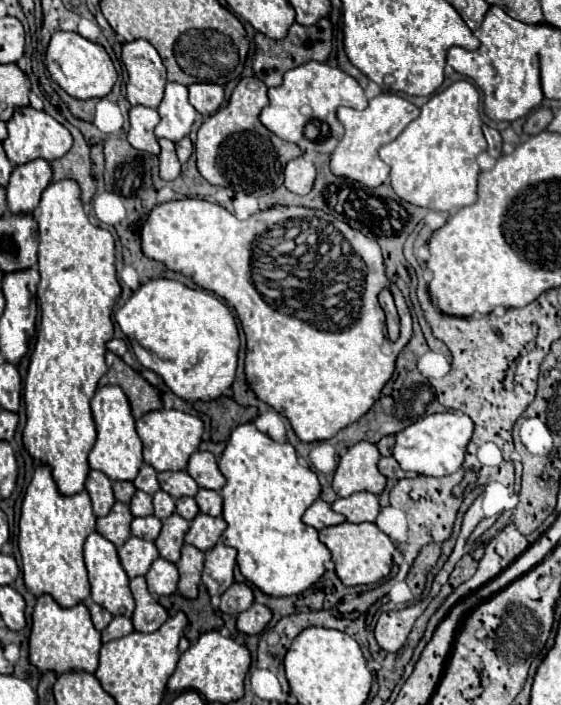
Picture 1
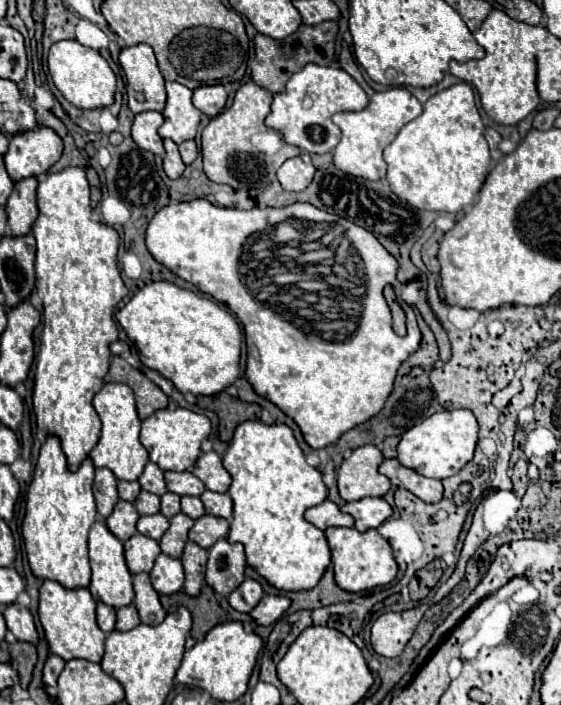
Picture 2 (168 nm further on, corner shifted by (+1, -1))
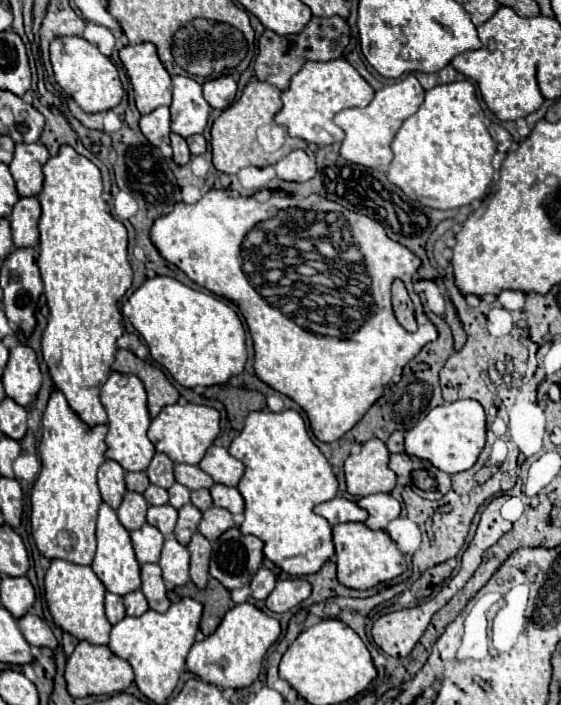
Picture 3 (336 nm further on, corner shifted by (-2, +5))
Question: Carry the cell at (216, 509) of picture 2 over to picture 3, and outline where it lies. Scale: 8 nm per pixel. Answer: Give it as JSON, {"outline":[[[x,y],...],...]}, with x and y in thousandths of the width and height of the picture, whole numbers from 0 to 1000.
{"outline":[[[381,687],[374,692],[374,701],[381,709],[381,718],[389,718],[389,721],[403,721],[414,729],[428,729],[435,723],[435,709],[421,692],[410,692],[399,687]]]}

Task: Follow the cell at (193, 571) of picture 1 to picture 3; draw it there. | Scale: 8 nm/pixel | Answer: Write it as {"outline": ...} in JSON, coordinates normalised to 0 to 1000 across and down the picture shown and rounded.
{"outline":[[[346,755],[335,772],[335,783],[339,783],[339,820],[353,834],[367,834],[374,769],[357,755]]]}

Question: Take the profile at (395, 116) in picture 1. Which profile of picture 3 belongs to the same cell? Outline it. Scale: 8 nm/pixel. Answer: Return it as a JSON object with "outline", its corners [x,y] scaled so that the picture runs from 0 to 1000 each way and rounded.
{"outline":[[[727,105],[713,116],[674,128],[667,142],[656,150],[620,153],[620,156],[602,159],[595,165],[595,173],[617,187],[617,196],[606,207],[606,221],[617,224],[620,230],[631,230],[642,235],[692,241],[692,235],[699,230],[695,201],[699,201],[702,190],[709,187],[709,182],[717,179],[717,173],[727,165],[734,165],[749,153],[752,145],[756,145],[756,125],[749,122],[749,116],[742,113],[738,105]]]}

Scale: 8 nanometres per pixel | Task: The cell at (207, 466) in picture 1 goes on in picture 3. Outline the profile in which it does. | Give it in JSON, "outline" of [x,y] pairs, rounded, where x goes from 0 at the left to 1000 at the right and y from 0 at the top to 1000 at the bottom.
{"outline":[[[378,630],[357,655],[357,664],[378,675],[381,684],[399,689],[421,689],[435,672],[435,658],[406,644],[392,630]]]}

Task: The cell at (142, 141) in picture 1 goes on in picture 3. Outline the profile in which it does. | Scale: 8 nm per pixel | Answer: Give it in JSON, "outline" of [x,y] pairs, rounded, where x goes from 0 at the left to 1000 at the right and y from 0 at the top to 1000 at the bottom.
{"outline":[[[285,150],[267,162],[257,162],[250,167],[250,184],[264,196],[264,201],[271,201],[275,207],[289,207],[292,201],[299,201],[303,156],[296,150]]]}

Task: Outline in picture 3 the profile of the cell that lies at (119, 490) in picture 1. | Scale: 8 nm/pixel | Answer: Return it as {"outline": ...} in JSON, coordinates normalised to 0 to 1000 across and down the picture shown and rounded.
{"outline":[[[225,670],[221,681],[225,681],[225,692],[235,698],[246,698],[246,701],[253,701],[267,689],[260,670]]]}

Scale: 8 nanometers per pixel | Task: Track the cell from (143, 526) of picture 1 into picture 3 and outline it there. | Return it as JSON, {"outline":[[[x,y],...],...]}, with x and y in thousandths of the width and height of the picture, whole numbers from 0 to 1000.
{"outline":[[[303,715],[267,718],[267,721],[264,721],[264,729],[260,729],[260,738],[264,738],[264,743],[271,743],[275,749],[282,749],[292,760],[299,760],[299,757],[307,757],[307,752],[310,752],[310,746],[314,746],[317,726],[314,726]]]}

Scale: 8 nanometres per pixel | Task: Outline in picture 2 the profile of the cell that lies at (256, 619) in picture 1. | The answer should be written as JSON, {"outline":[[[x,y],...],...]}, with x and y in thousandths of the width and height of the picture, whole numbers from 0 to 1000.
{"outline":[[[472,843],[465,848],[465,854],[451,862],[447,874],[458,885],[480,888],[480,885],[494,882],[512,868],[515,860],[519,860],[519,851],[512,845],[504,845],[504,843]]]}

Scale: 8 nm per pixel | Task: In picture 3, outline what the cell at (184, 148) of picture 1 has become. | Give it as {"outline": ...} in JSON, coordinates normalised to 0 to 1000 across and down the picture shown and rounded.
{"outline":[[[346,190],[346,193],[335,193],[332,196],[335,201],[335,210],[342,216],[342,221],[353,221],[353,218],[364,218],[367,216],[367,199],[360,190]]]}

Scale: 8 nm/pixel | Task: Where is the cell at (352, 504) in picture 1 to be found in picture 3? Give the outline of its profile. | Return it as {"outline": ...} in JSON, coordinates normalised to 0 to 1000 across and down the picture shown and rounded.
{"outline":[[[660,701],[638,709],[638,718],[656,726],[656,738],[649,740],[663,752],[681,752],[699,735],[713,729],[713,715],[695,701]]]}

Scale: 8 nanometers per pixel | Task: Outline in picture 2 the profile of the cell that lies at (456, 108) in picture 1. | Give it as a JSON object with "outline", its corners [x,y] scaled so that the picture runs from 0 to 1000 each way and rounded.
{"outline":[[[832,116],[772,133],[754,148],[754,162],[722,176],[683,216],[693,264],[715,284],[740,295],[822,301],[850,278],[875,235],[861,187],[865,179],[847,150],[847,133]]]}

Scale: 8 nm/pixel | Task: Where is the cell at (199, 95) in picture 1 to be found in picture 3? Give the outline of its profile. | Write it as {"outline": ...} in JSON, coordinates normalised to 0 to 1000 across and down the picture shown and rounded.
{"outline":[[[392,108],[364,116],[364,139],[385,156],[406,153],[417,136],[421,136],[421,116],[414,108]]]}

